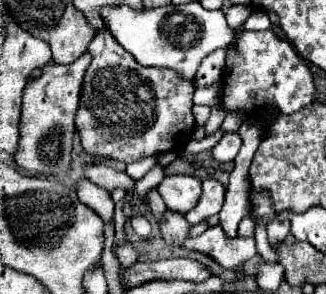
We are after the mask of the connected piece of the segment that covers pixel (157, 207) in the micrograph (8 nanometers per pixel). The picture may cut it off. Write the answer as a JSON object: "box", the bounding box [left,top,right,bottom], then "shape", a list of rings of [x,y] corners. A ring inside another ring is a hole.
{"box":[147,188,167,220],"shape":[[[153,188],[153,190],[147,194],[147,198],[149,198],[149,206],[151,206],[151,212],[153,212],[153,218],[155,218],[155,220],[161,220],[163,214],[167,212],[167,208],[165,208],[163,200],[159,198],[159,192]]]}

